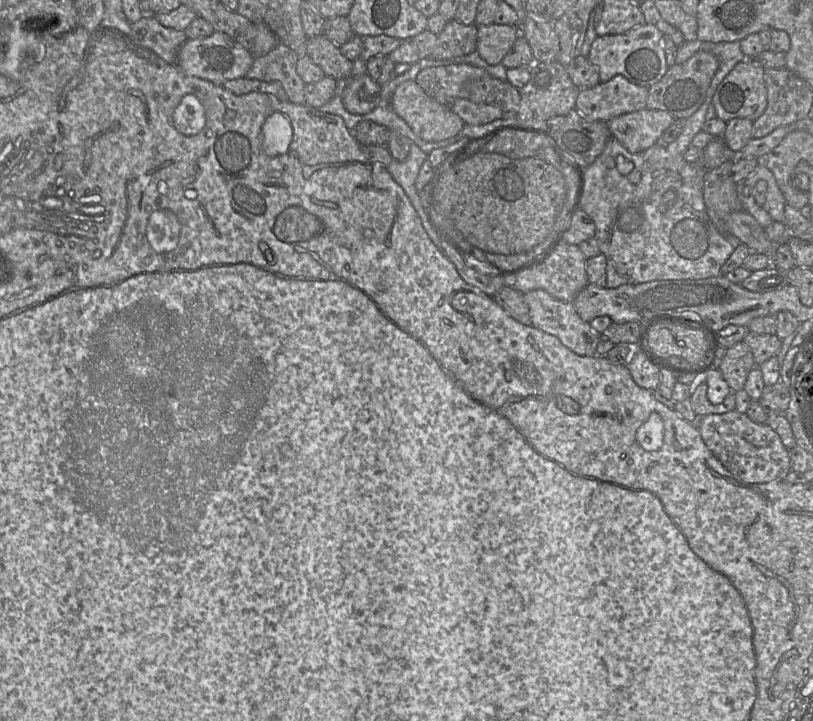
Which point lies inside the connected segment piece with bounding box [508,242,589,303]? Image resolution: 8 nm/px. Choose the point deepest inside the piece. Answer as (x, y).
(562, 273)

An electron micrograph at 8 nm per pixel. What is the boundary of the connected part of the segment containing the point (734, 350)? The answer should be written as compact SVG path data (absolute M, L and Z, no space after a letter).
M741 342L727 348L719 366L724 380L732 392L744 389L749 372L756 366L750 348Z

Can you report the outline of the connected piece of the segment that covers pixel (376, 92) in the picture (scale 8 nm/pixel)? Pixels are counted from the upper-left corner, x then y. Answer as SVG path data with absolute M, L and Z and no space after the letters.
M367 72L356 77L350 76L350 82L342 94L345 109L352 114L367 114L382 104L381 85Z

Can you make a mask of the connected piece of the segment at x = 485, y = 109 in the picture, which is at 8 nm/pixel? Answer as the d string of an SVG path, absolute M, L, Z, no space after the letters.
M470 64L425 68L418 73L415 82L429 97L456 113L466 125L483 125L496 119L514 117L520 106L519 89L507 80L497 79Z

